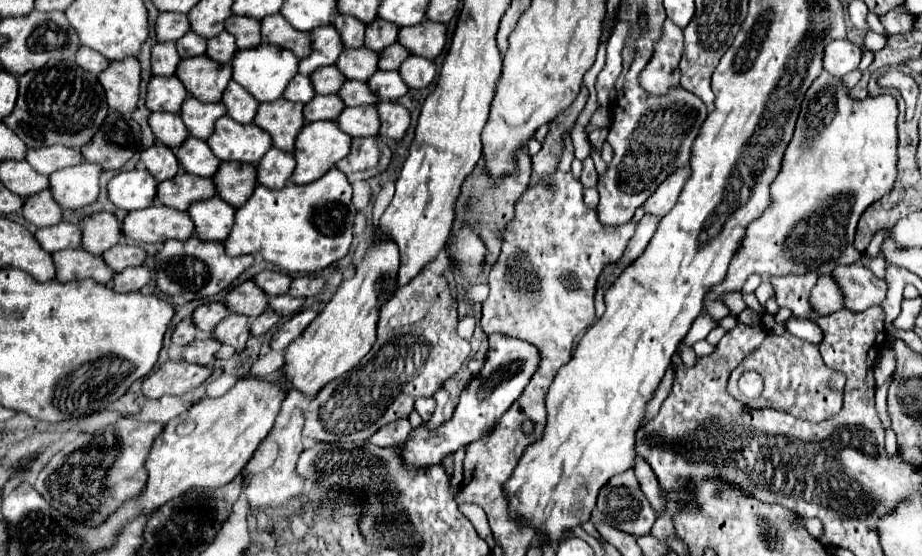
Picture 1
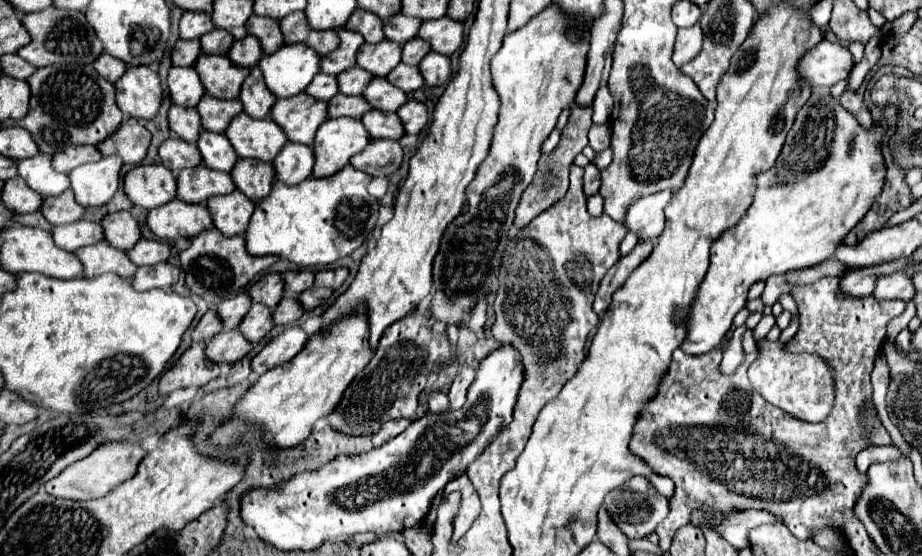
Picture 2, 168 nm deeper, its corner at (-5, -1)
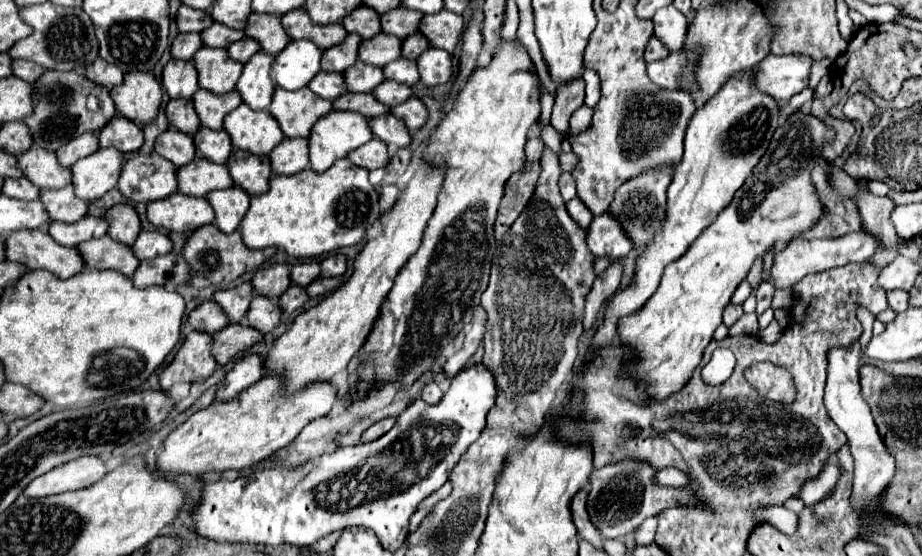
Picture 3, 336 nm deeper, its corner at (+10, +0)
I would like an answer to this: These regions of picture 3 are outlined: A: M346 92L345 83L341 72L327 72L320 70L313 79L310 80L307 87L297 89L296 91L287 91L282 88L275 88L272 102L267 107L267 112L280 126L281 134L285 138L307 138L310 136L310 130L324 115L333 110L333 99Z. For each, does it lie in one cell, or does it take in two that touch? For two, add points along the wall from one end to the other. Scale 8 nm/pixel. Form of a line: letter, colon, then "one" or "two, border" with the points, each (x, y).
A: two, border (308, 86), (307, 88), (313, 93), (322, 98), (332, 100)

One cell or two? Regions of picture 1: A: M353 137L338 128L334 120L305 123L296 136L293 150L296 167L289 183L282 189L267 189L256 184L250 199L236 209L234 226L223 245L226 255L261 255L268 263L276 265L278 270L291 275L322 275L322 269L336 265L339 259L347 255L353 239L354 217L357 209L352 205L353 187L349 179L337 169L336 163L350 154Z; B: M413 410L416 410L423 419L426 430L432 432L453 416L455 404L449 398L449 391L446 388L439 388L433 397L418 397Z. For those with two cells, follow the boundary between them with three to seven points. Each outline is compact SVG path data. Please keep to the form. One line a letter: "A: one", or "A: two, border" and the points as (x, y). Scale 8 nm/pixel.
A: two, border (335, 166), (332, 166), (316, 180), (306, 184), (289, 182)
B: two, border (433, 397), (433, 412), (424, 422)

